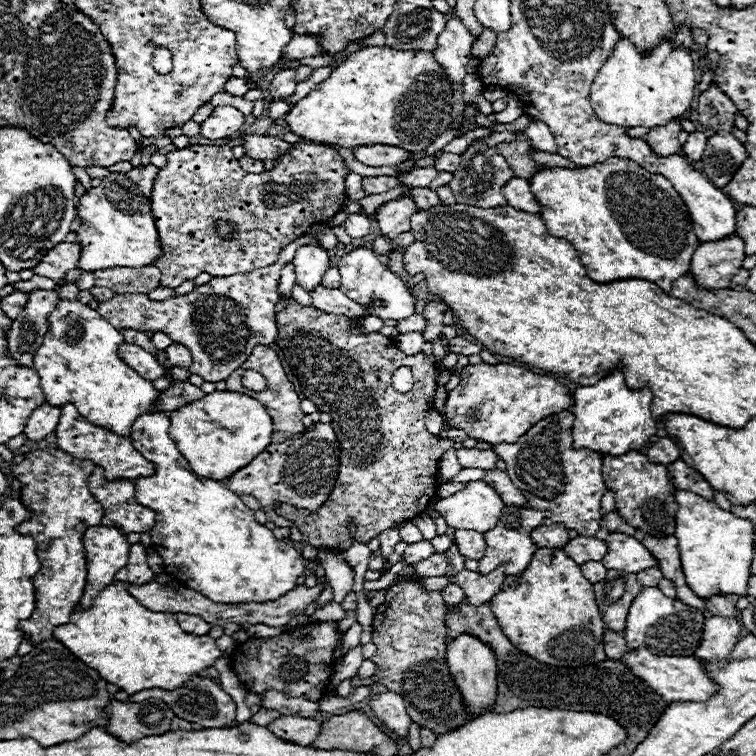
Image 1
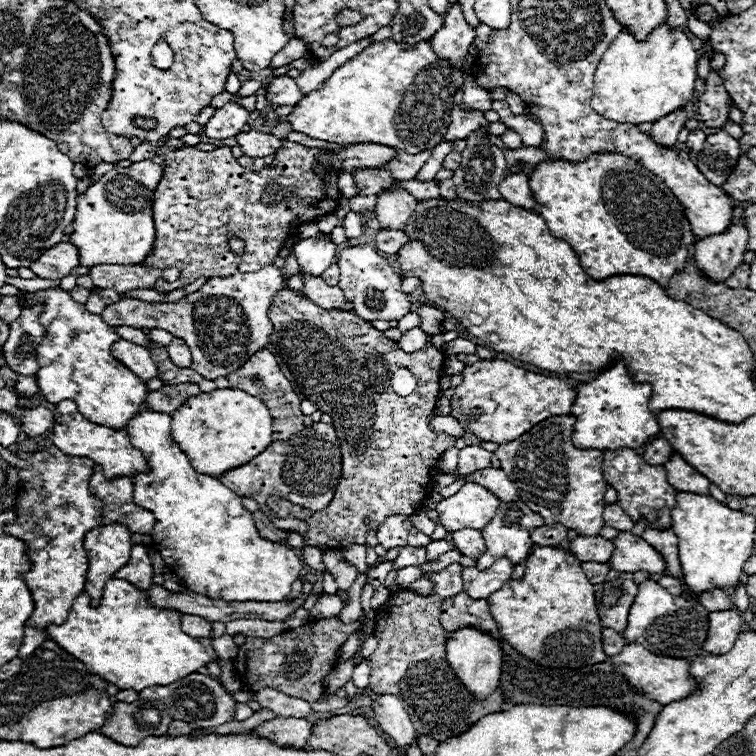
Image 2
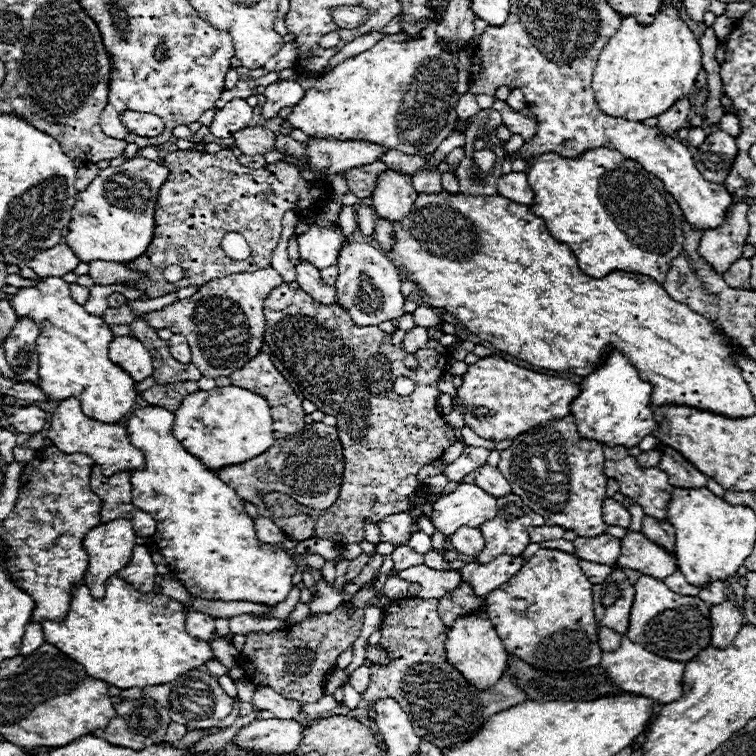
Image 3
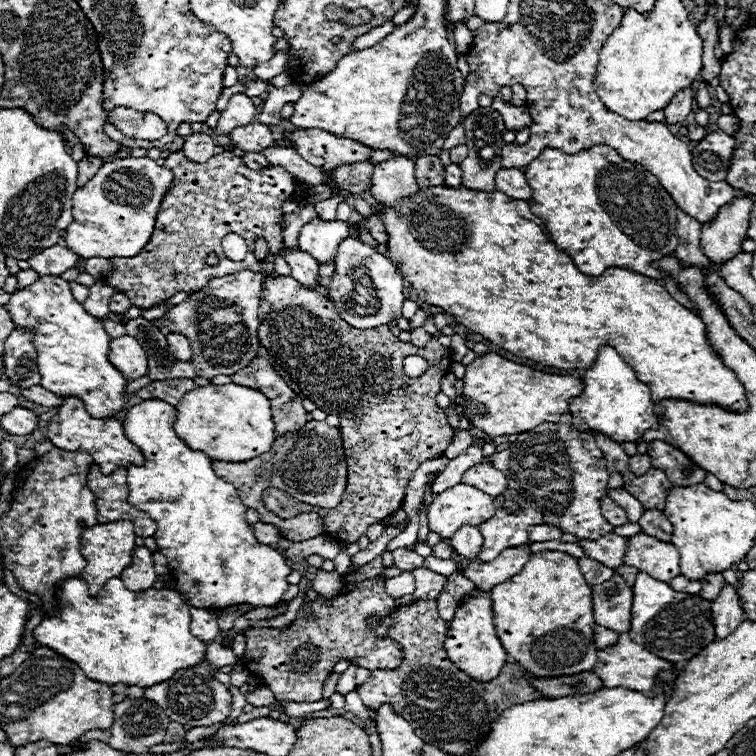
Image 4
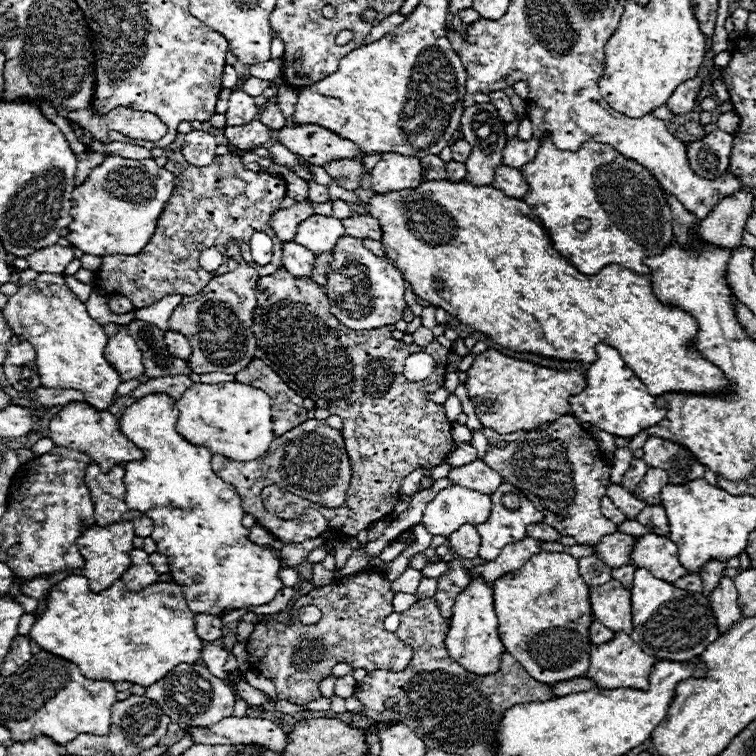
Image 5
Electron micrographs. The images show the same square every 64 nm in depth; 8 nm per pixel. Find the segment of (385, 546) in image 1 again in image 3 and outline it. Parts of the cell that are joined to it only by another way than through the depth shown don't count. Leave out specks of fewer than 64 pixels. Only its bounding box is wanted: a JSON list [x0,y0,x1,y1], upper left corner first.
[378,512,412,542]

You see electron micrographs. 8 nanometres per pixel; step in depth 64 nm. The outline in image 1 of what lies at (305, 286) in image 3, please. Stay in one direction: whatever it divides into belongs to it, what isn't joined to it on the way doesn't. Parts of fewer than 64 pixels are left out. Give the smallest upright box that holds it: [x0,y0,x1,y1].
[312,286,370,318]

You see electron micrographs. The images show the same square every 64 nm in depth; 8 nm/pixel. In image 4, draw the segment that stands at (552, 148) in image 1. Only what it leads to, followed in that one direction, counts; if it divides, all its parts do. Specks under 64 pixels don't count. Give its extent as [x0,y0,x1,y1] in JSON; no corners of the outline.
[492,96,532,132]

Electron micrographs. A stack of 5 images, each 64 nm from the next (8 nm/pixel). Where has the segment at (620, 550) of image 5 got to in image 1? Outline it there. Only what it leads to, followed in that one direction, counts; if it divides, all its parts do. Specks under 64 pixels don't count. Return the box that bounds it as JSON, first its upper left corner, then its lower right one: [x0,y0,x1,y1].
[562,538,608,564]

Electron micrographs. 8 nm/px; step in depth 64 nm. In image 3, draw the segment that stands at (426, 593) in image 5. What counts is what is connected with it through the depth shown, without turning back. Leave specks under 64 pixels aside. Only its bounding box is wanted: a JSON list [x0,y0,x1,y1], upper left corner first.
[398,564,462,598]

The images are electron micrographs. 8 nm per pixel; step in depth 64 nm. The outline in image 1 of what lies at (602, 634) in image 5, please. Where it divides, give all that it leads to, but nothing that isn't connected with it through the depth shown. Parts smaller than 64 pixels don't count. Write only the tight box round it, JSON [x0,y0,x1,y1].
[604,630,628,660]

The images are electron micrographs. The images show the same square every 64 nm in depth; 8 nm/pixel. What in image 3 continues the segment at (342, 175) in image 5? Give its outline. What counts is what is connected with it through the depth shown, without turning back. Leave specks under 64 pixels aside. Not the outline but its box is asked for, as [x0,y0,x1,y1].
[342,162,386,198]

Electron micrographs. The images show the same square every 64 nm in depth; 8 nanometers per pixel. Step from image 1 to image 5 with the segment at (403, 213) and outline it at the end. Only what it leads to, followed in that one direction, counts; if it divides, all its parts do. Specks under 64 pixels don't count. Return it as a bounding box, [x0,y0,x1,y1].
[370,152,422,194]

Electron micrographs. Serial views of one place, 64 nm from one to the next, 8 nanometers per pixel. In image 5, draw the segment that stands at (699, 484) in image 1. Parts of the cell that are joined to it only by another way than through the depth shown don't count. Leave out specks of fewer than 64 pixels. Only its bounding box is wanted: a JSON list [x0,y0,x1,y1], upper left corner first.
[642,436,706,484]

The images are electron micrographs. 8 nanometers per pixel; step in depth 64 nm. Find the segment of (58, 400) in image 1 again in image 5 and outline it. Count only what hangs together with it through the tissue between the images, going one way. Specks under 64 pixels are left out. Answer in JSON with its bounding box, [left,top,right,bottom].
[2,274,120,412]

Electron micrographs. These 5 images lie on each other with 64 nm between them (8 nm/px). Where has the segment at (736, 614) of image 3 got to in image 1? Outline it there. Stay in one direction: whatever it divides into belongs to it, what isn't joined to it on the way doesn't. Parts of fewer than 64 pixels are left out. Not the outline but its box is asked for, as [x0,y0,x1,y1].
[694,616,742,662]

